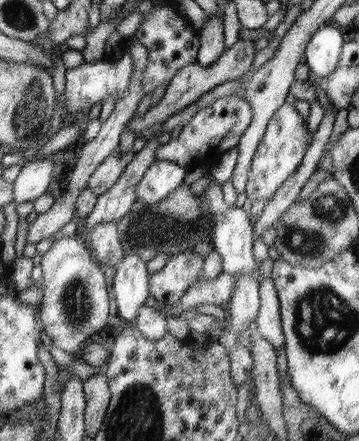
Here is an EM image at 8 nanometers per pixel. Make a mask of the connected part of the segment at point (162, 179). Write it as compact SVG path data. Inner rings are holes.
M156 159L135 189L136 202L143 202L147 206L167 198L177 187L184 184L187 170L187 166L183 167L172 161Z

